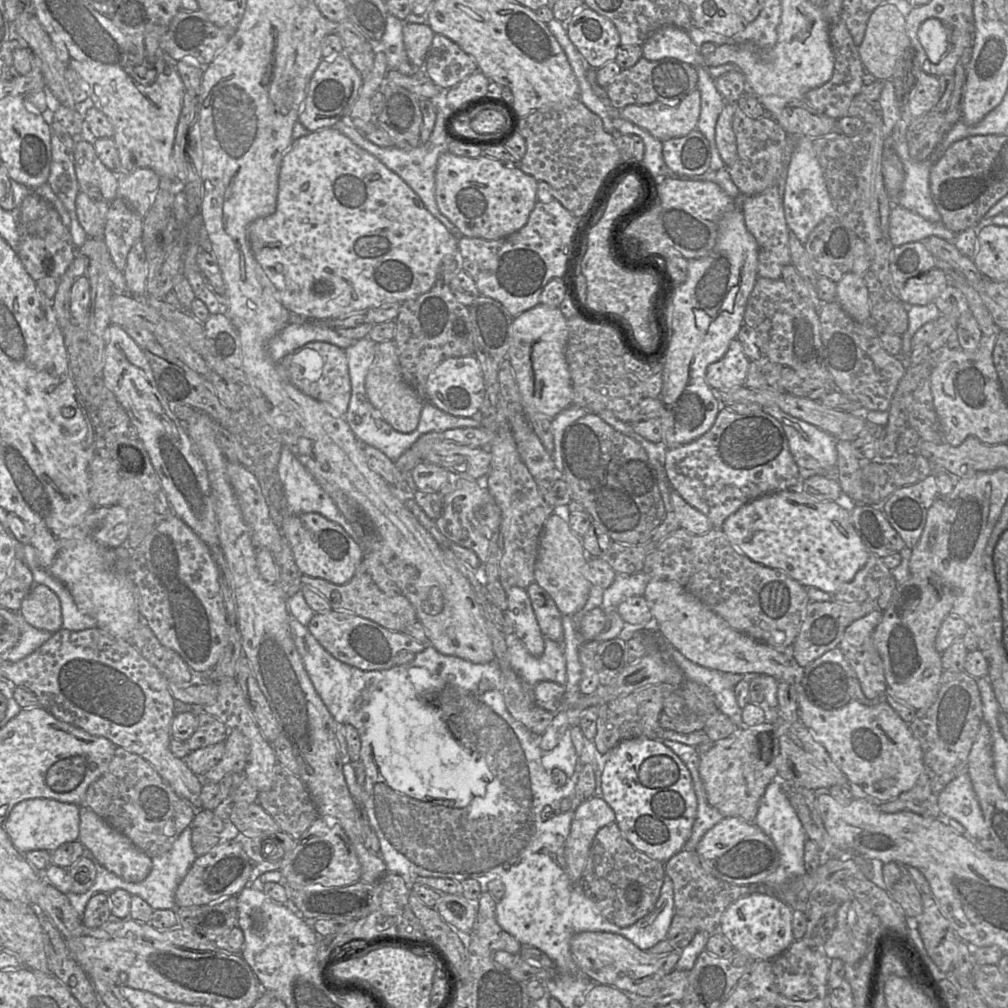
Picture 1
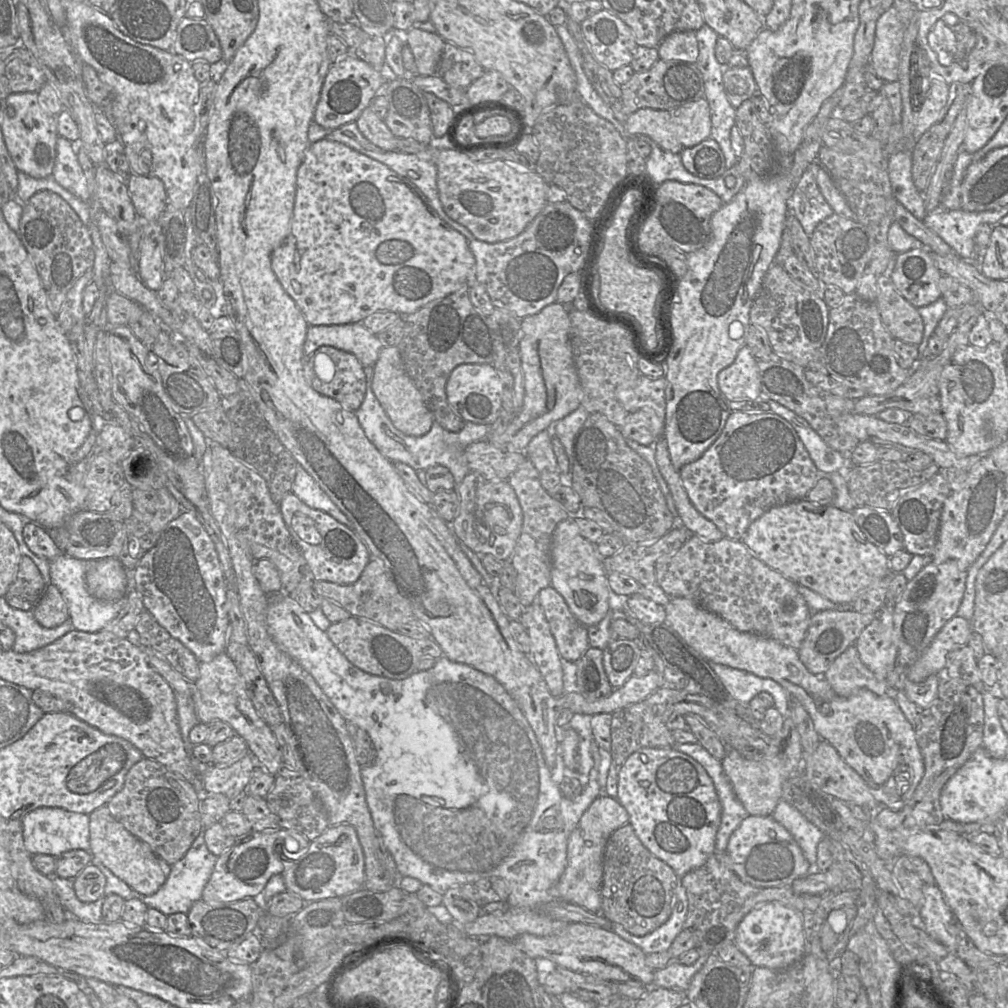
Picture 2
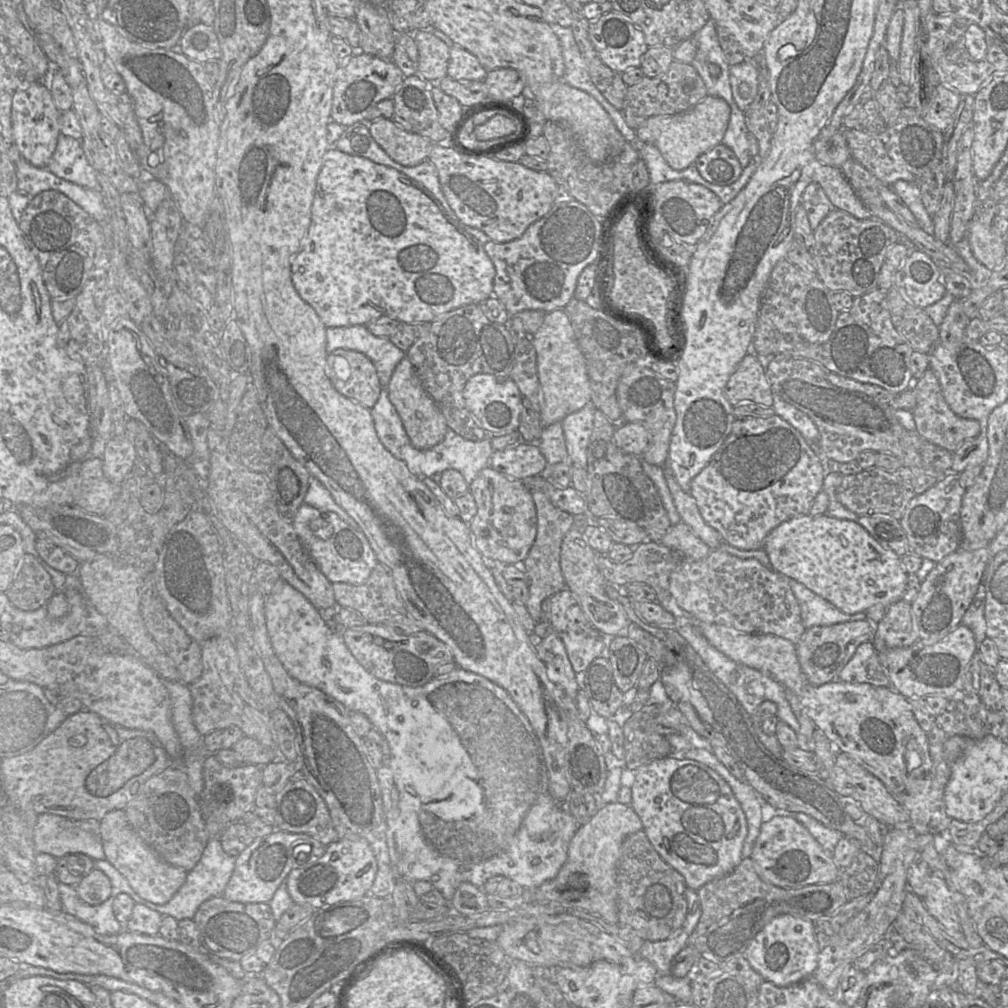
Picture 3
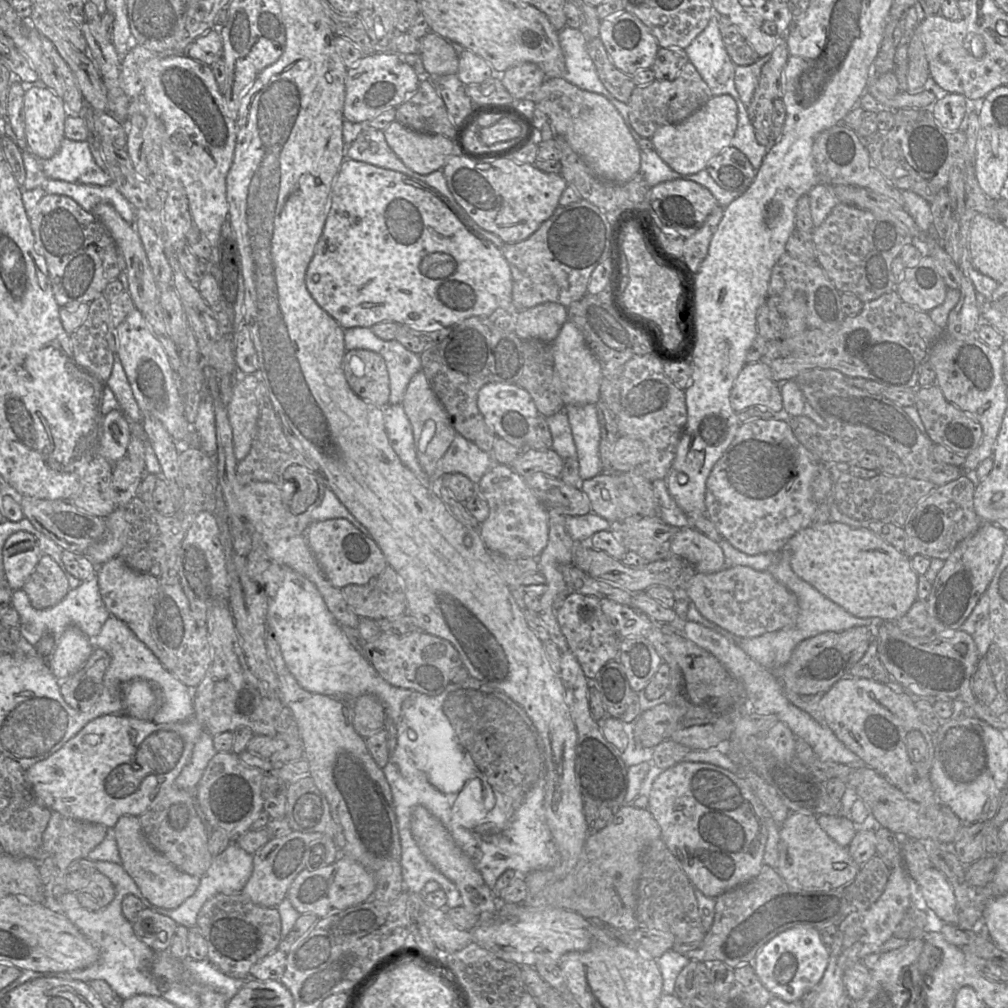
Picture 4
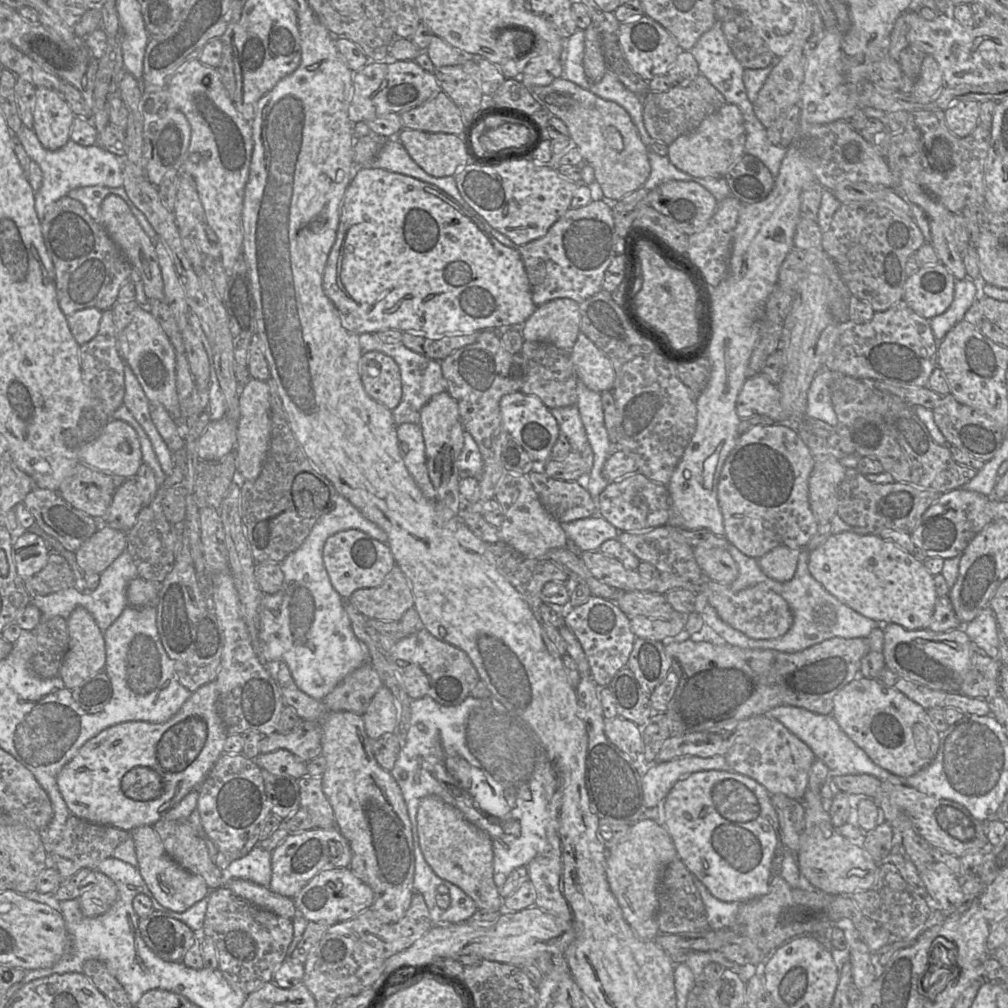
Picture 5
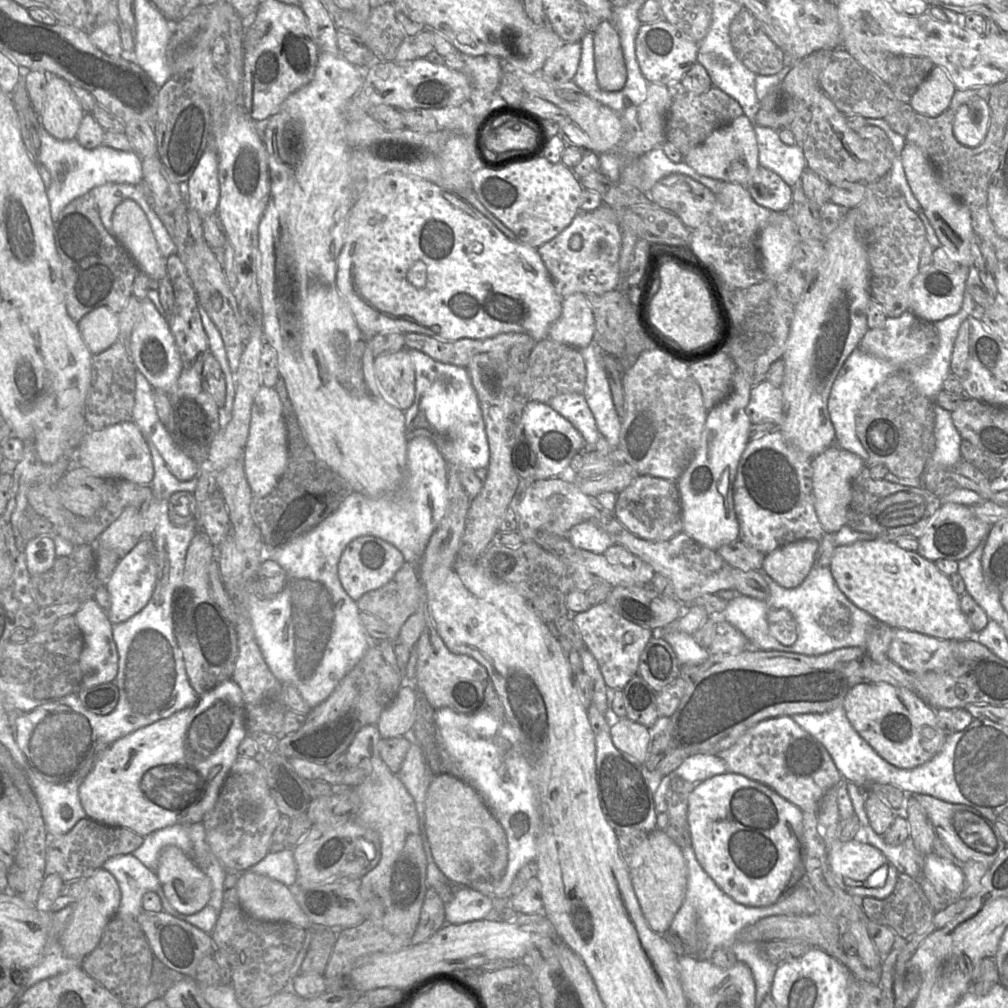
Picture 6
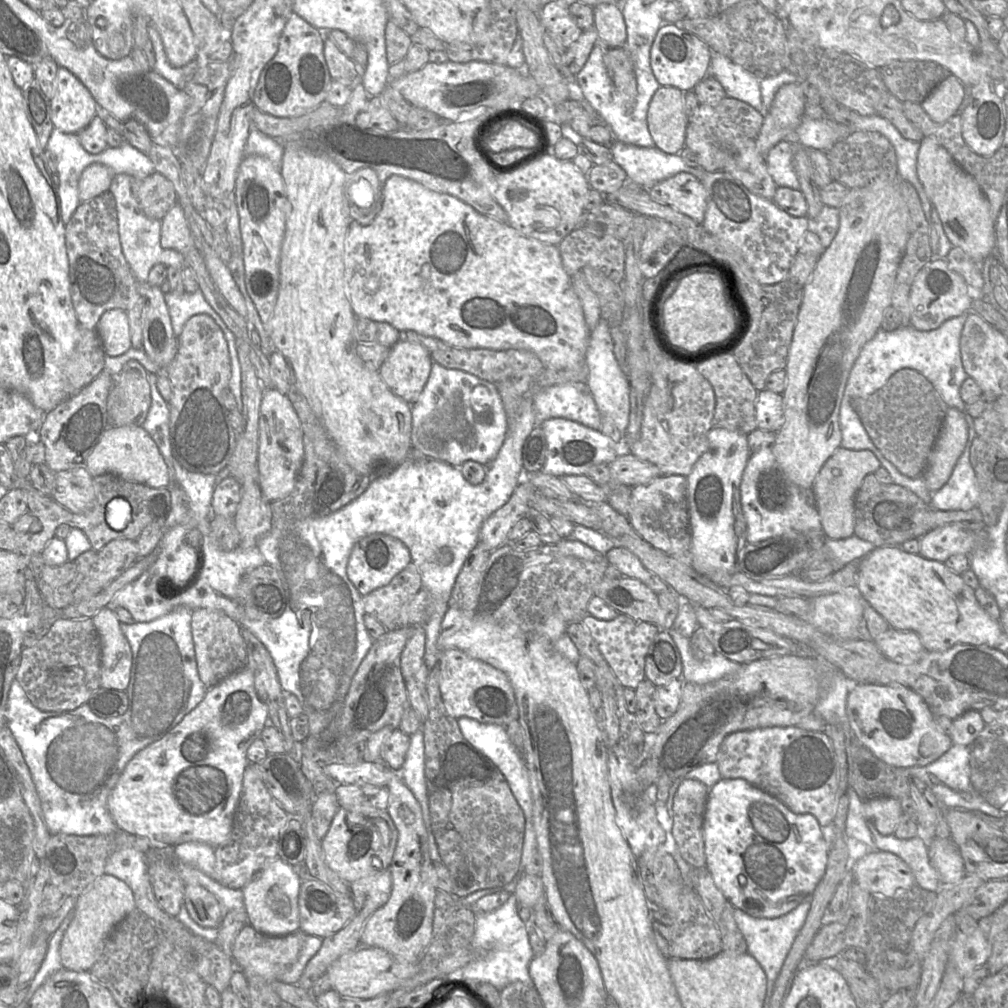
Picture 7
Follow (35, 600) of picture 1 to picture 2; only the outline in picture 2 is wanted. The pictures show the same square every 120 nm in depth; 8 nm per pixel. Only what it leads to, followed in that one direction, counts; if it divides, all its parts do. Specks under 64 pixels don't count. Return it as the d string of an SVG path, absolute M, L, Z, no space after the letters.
M53 584L46 585L43 595L32 611L37 622L45 628L58 627L69 618L68 605Z

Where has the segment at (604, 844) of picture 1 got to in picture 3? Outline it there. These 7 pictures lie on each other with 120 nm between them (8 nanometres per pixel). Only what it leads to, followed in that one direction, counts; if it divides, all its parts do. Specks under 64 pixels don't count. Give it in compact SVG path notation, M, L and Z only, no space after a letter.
M643 831L627 836L616 866L619 924L634 929L646 941L661 941L679 935L688 913L683 875L666 863Z

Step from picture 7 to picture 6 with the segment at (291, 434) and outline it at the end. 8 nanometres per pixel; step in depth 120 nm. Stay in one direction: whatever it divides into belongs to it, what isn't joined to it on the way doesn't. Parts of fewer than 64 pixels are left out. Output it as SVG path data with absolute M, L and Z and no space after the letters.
M262 385L252 405L249 434L242 457L247 482L253 497L265 497L276 487L288 462L287 430L283 404L276 390Z

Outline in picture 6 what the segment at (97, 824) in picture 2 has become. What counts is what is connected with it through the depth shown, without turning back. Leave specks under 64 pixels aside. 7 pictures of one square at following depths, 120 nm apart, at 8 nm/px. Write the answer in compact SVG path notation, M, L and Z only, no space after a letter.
M167 846L162 849L155 874L161 884L163 893L172 907L178 912L192 915L209 904L212 885L209 877L187 854L176 846Z

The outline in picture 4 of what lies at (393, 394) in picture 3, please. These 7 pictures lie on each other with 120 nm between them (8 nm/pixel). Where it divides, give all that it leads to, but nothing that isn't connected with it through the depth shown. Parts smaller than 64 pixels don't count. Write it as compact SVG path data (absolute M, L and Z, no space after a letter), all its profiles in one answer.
M418 371L411 378L400 404L406 412L412 426L419 463L430 477L430 481L435 482L438 479L433 477L436 465L456 435L451 418L431 388L423 371Z

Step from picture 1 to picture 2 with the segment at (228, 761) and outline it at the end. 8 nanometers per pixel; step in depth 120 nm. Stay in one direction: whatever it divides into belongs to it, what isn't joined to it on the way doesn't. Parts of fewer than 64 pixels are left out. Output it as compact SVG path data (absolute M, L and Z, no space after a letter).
M251 755L227 766L205 765L201 772L204 791L224 794L229 800L246 793L246 787L256 766Z

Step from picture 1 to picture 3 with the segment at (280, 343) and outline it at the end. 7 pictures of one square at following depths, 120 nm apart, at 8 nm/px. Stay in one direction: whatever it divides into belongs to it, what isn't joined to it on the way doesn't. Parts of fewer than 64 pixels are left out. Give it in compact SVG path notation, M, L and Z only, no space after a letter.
M365 325L327 328L326 349L328 353L348 349L366 355L376 368L382 388L387 388L395 367L406 357L406 352L388 338L372 334Z

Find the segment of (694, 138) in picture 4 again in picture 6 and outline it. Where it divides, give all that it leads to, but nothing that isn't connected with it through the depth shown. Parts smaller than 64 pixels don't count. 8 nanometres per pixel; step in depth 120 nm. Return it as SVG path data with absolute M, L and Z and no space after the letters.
M743 114L714 130L703 143L684 155L684 162L697 173L723 182L746 186L759 165L759 152L754 127Z

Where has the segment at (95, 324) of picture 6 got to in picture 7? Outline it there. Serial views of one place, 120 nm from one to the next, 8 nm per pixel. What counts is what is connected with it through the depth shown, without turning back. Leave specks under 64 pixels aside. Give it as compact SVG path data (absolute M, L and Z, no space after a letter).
M106 311L95 328L102 342L106 356L119 356L131 347L128 317L125 311Z

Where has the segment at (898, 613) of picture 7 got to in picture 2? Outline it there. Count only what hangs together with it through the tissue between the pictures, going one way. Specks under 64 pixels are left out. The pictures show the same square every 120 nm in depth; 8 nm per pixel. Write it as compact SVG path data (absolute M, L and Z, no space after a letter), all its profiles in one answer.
M807 499L768 510L750 524L742 543L769 568L834 603L850 603L862 590L890 572L889 558L866 539L851 512L832 505L816 505Z

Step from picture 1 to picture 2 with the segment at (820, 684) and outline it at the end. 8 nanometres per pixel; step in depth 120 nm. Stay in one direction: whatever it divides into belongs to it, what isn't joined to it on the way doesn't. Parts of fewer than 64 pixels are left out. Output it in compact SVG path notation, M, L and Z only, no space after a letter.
M854 645L848 647L834 660L823 677L832 690L841 697L850 697L860 690L887 696L887 690L894 688L887 679L880 680L875 677L861 661Z

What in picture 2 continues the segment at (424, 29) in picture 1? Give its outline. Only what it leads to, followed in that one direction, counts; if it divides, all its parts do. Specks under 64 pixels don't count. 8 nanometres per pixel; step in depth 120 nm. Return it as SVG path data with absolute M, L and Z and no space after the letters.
M411 28L406 32L406 45L411 49L418 75L436 75L445 40L436 32Z

